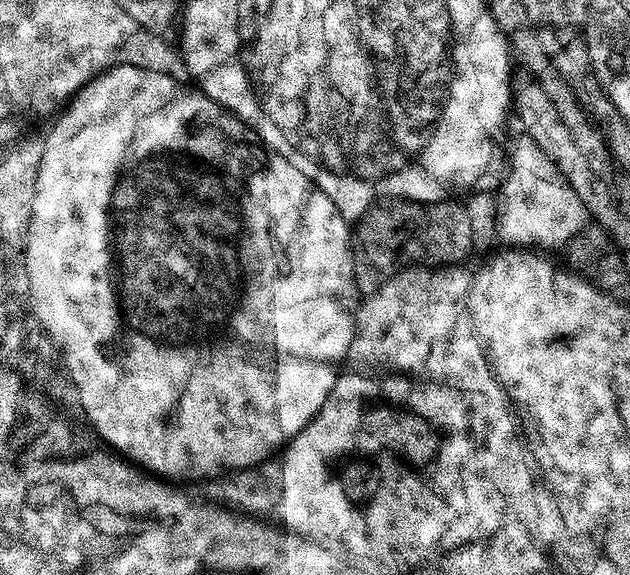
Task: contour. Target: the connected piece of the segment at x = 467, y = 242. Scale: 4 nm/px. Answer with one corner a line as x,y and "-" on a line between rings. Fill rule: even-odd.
381,198
364,211
364,217
355,225
352,238
352,273
356,279
356,290
367,298
377,292
390,278
398,274
398,259
416,266
460,266
474,251
469,215
463,203
447,200
405,200
403,198

